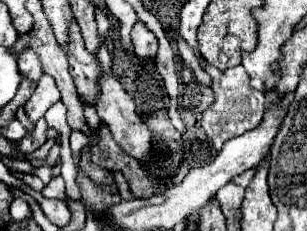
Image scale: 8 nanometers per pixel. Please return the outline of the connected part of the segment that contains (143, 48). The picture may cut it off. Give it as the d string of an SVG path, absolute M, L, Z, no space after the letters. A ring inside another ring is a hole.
M135 23L133 31L131 31L131 39L135 45L135 57L139 57L139 61L153 61L157 55L157 37L153 31L147 29L145 23Z

